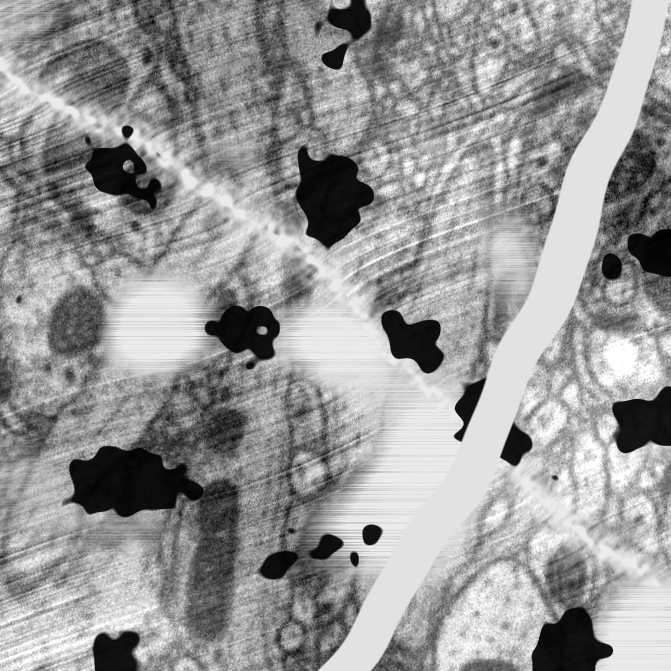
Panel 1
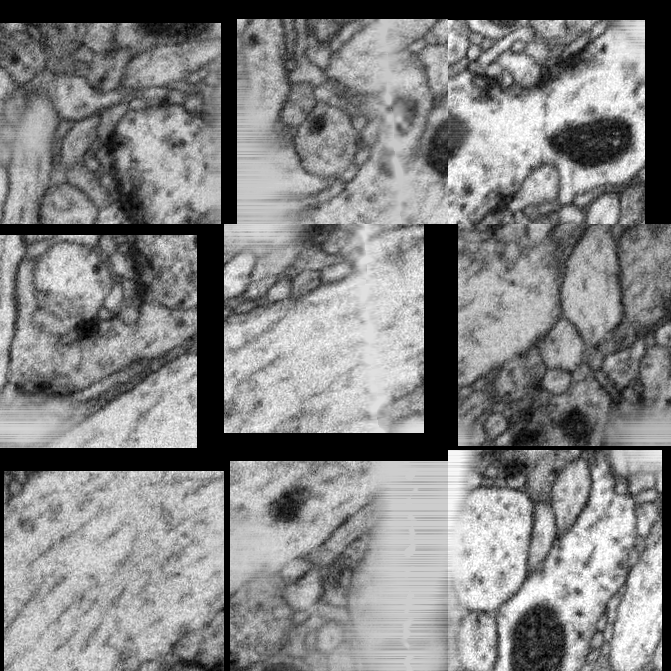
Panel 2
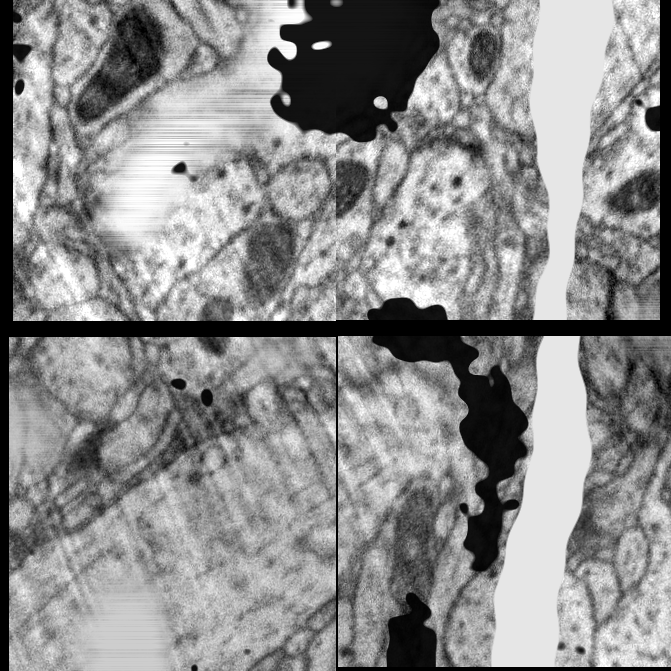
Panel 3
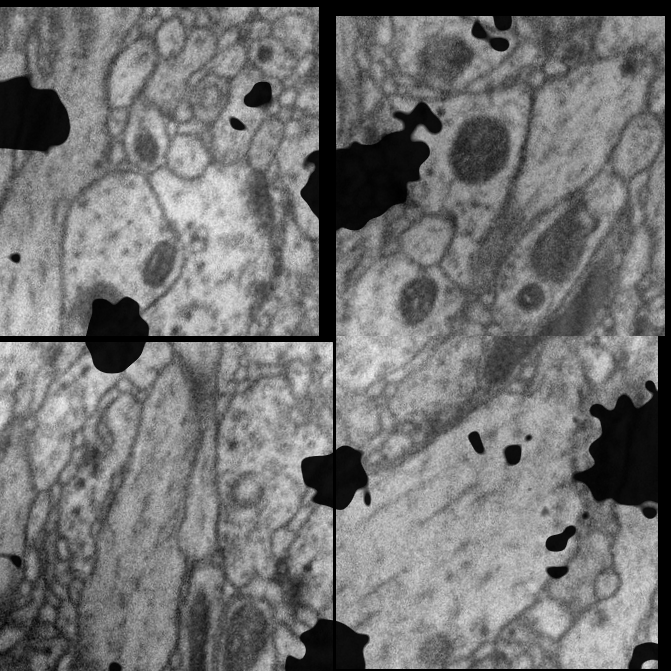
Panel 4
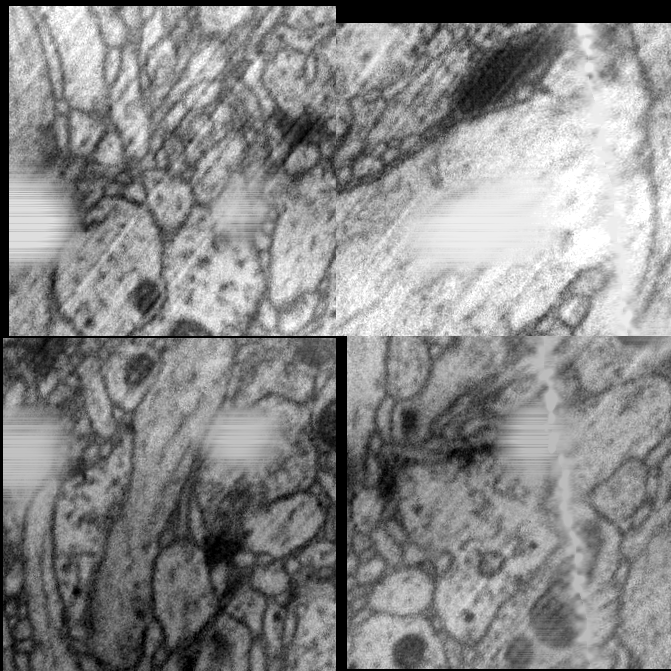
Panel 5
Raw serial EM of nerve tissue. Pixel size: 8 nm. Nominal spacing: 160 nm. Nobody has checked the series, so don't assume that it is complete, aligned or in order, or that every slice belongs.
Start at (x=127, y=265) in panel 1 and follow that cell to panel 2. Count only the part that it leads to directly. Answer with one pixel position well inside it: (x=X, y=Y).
(x=70, y=215)

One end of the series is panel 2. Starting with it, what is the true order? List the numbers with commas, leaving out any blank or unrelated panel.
2, 3, 5, 4, 1

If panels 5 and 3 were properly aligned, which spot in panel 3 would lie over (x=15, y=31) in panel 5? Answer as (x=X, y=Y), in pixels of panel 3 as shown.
(x=387, y=399)

